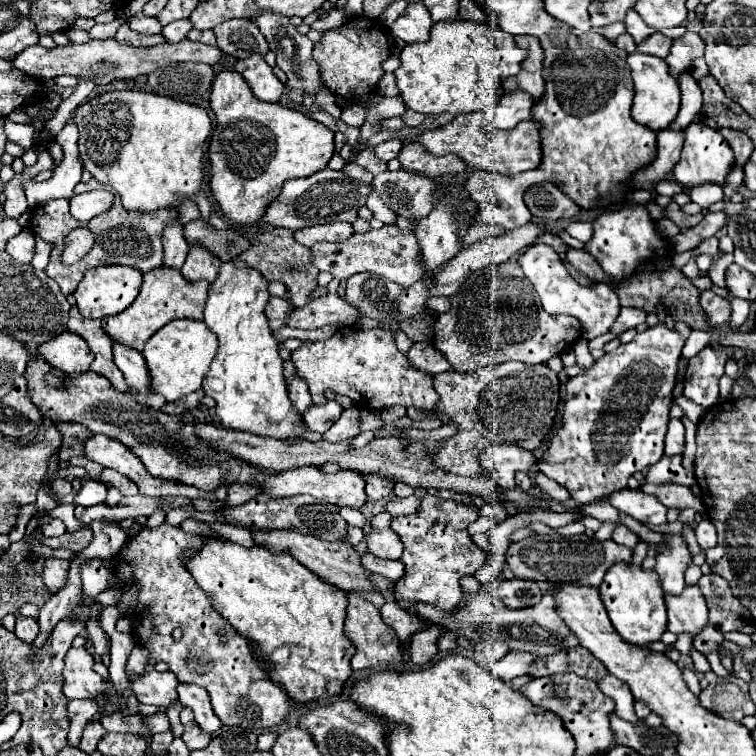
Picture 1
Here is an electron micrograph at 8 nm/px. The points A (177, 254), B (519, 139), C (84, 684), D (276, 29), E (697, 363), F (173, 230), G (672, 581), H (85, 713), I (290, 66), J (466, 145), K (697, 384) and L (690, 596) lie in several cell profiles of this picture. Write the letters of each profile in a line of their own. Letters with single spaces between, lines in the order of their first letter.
A F
B J
C
D I
E K
G
H
L

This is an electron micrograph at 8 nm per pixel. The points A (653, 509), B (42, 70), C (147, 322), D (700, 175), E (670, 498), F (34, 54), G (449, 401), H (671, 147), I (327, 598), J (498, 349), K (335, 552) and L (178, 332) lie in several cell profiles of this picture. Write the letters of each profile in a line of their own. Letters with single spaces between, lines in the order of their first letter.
A
B F
C
D
E
G
H
I
J
K
L

